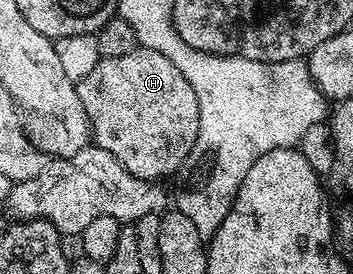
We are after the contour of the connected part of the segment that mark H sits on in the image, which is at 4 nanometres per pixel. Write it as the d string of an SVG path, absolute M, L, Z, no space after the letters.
M136 46L121 58L101 58L83 80L78 81L81 106L87 111L87 121L91 124L94 143L101 150L109 150L125 170L142 180L162 181L162 176L171 176L191 156L195 143L201 140L199 127L199 103L197 94L185 76L165 54Z

